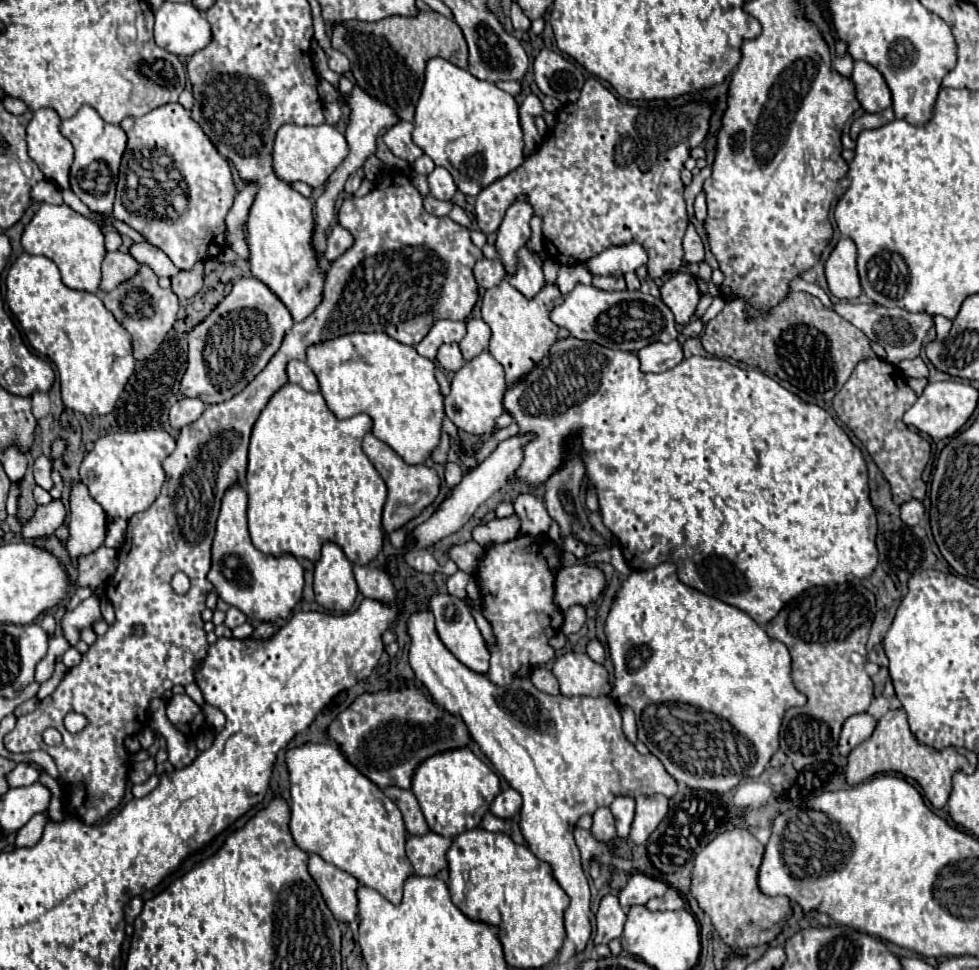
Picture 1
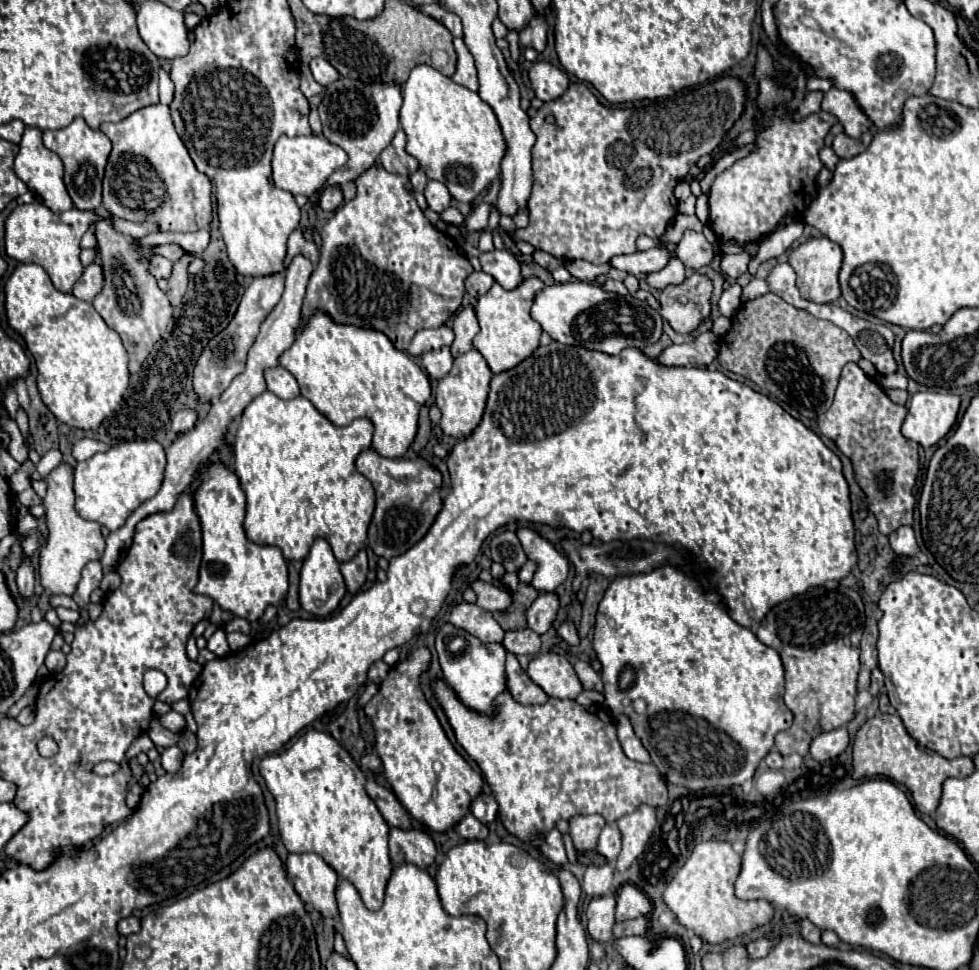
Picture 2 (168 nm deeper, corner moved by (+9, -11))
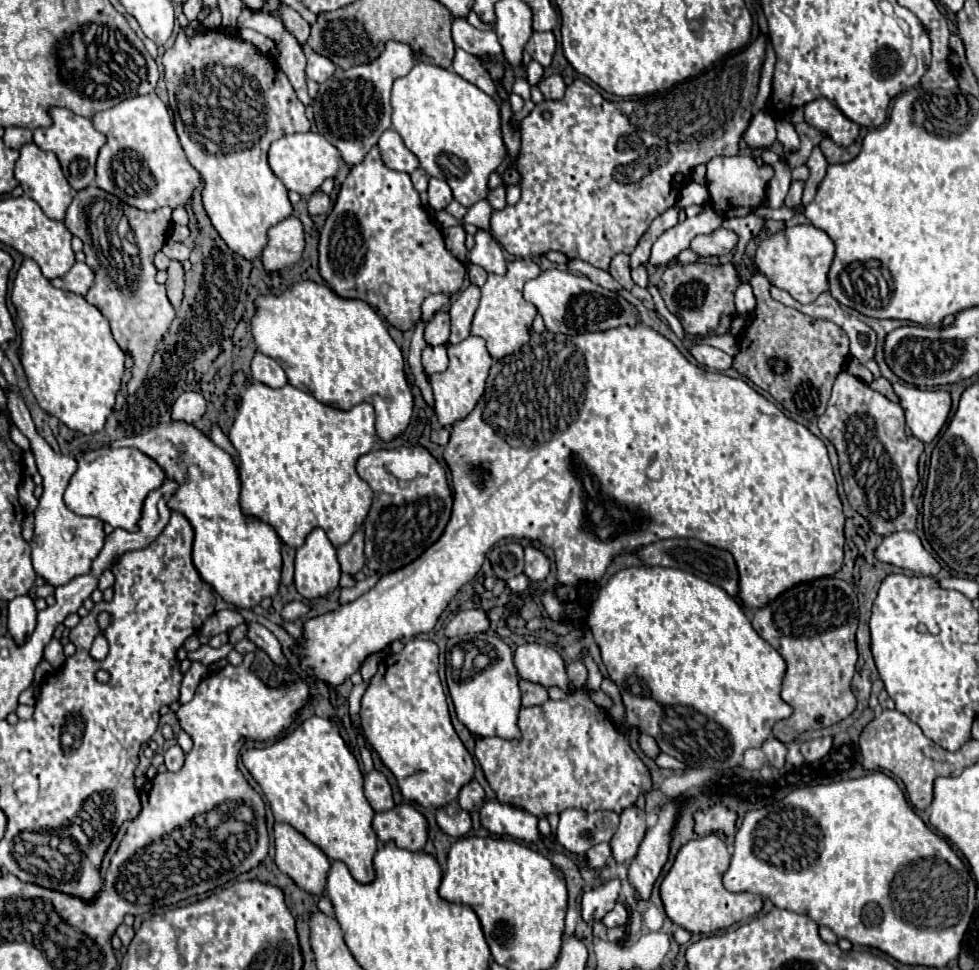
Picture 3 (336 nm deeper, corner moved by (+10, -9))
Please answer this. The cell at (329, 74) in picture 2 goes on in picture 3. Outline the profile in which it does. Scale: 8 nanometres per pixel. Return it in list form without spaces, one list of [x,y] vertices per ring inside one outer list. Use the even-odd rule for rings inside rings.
[[[310,48],[306,50],[306,58],[308,58],[308,68],[306,68],[306,76],[318,84],[322,84],[324,80],[328,80],[334,74],[334,64],[332,60],[328,60],[326,56],[320,56],[316,52],[312,52]]]

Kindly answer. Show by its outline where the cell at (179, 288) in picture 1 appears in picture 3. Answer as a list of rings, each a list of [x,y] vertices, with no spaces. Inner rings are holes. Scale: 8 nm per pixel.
[[[172,260],[168,266],[168,280],[166,280],[166,290],[168,290],[168,300],[174,308],[180,306],[182,302],[182,290],[184,290],[184,270],[178,260]]]

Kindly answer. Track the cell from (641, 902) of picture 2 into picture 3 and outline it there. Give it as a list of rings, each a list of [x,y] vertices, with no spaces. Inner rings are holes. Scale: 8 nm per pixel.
[[[616,904],[604,918],[602,922],[606,924],[606,928],[616,928],[616,926],[624,926],[628,924],[628,910],[624,908],[624,904]]]

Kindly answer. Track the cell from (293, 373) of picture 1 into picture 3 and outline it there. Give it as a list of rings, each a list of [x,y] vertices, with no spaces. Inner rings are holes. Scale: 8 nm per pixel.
[[[260,352],[254,354],[250,368],[252,368],[252,378],[266,384],[266,386],[280,388],[280,386],[284,386],[288,382],[282,366],[276,360],[272,360],[270,356],[264,356]]]

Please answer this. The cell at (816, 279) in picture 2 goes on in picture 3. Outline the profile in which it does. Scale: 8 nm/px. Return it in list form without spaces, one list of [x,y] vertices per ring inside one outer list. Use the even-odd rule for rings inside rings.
[[[796,224],[762,240],[754,262],[758,272],[764,274],[772,286],[786,290],[800,304],[808,304],[828,290],[828,268],[832,258],[834,244],[826,232],[820,232],[820,228],[812,224]]]

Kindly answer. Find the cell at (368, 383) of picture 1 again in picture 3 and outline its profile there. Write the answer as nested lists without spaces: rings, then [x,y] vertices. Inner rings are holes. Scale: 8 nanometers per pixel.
[[[304,280],[288,286],[280,296],[258,296],[254,300],[254,316],[250,320],[252,336],[258,352],[274,358],[288,376],[288,382],[312,394],[316,400],[348,410],[360,402],[368,402],[376,410],[376,432],[382,440],[392,440],[406,430],[412,418],[414,398],[406,382],[404,374],[404,358],[396,342],[390,338],[384,320],[376,314],[376,310],[362,300],[348,300],[336,296],[332,288],[324,284],[316,284],[312,280]]]

